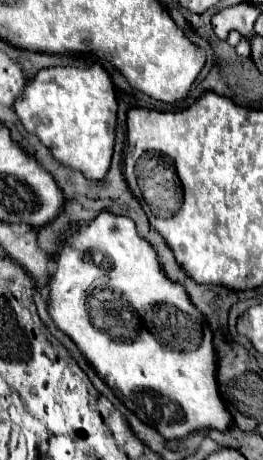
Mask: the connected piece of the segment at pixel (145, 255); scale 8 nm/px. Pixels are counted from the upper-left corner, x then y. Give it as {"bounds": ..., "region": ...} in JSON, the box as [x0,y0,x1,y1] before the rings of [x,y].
{"bounds":[49,212,231,438],"region":[[[101,212],[89,226],[71,230],[49,282],[49,312],[55,324],[73,338],[97,374],[123,404],[165,438],[185,438],[195,430],[227,430],[231,414],[217,388],[217,354],[203,314],[187,298],[179,282],[171,282],[157,260],[157,250],[137,234],[127,216]]]}

